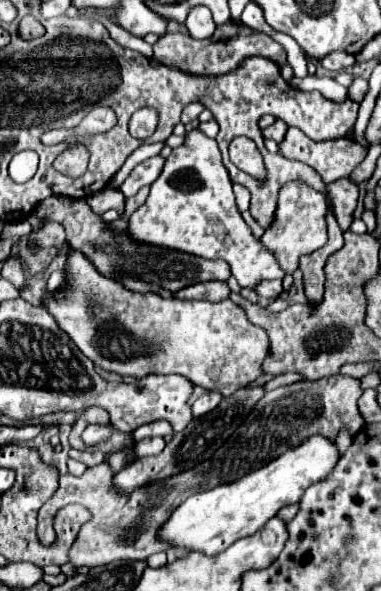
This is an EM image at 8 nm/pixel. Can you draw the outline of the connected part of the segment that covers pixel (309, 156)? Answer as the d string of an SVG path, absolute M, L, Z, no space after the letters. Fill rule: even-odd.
M289 127L287 129L287 135L281 143L281 153L287 157L287 159L295 159L295 161L301 161L301 163L307 163L309 167L313 167L321 177L323 181L327 183L333 183L341 177L349 177L351 171L365 159L365 147L361 147L357 141L351 141L351 139L331 139L331 141L313 141L309 139L301 129L297 127Z

